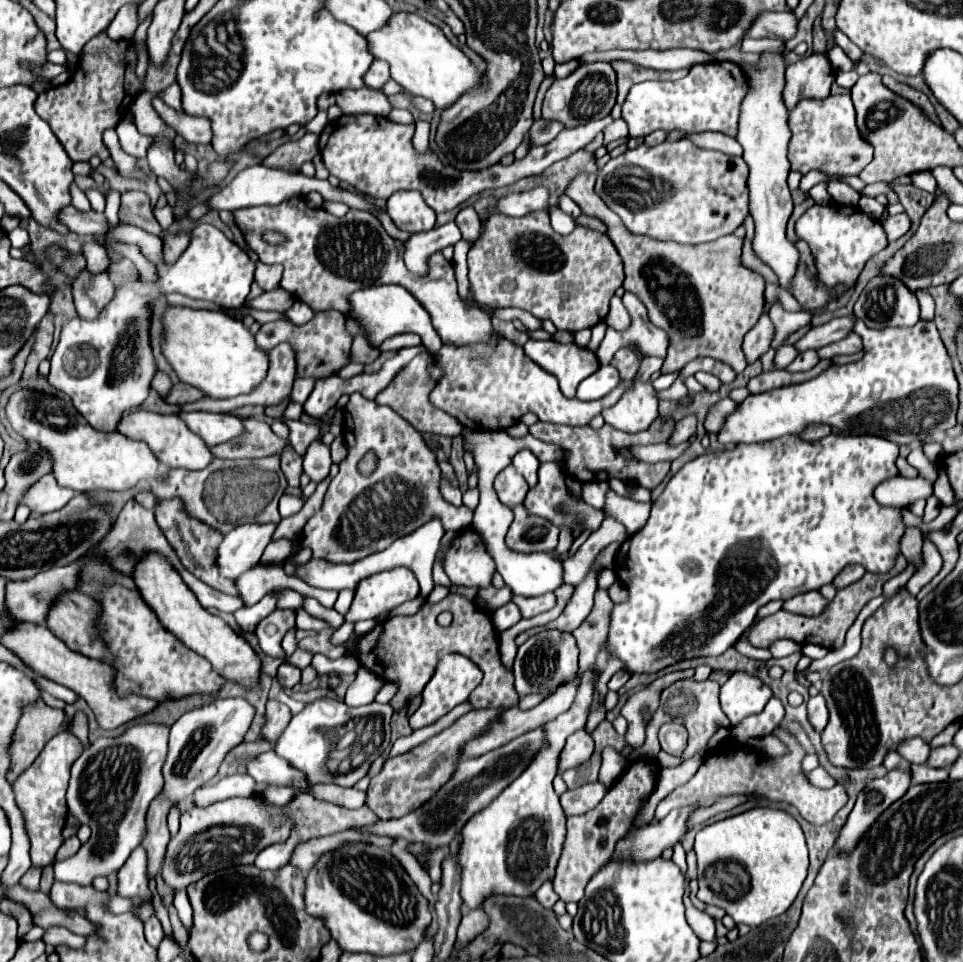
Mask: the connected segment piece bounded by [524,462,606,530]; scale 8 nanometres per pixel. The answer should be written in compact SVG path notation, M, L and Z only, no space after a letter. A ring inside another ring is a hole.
M542 462L542 464L540 464L538 484L536 484L536 488L530 488L530 490L528 490L528 496L526 496L526 500L524 500L524 508L526 508L528 514L532 514L532 516L544 516L544 518L550 520L552 524L556 524L556 526L568 526L568 528L574 528L574 524L582 518L586 528L598 530L600 524L602 524L602 520L606 518L606 514L604 514L602 510L590 508L586 502L574 500L574 498L568 494L566 484L564 484L564 474L562 474L562 470L560 470L554 462Z

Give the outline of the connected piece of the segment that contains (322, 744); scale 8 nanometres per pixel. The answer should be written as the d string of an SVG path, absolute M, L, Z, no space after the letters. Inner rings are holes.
M318 698L310 704L306 704L306 708L302 712L298 712L290 724L286 726L286 730L282 732L282 736L278 738L278 744L276 744L276 754L284 760L288 760L296 770L300 770L306 780L310 784L328 784L328 782L336 782L340 786L354 786L364 774L368 774L368 768L375 760L376 756L380 756L381 753L386 749L391 739L391 727L390 722L393 715L393 709L389 704L380 704L376 701L371 704L360 706L357 708L348 708L344 702L336 700L336 698ZM380 717L383 721L383 732L384 739L381 746L377 749L375 754L372 754L362 766L362 770L352 770L348 774L342 774L342 776L330 776L326 772L326 760L328 760L328 742L326 742L326 736L324 736L324 730L330 730L334 726L344 726L346 722L353 720L354 718L370 718Z

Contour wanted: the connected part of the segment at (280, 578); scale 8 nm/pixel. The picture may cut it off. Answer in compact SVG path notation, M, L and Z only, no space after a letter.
M258 564L236 580L236 590L238 590L236 596L244 602L244 606L252 606L252 604L260 602L270 590L274 590L278 586L292 588L292 590L302 594L302 590L306 588L306 582L292 578L292 576L286 576L282 564L280 566Z

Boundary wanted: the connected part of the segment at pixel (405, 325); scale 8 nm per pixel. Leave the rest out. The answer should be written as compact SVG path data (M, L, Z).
M388 284L388 286L364 288L350 296L350 304L352 304L352 312L348 316L364 326L374 346L380 346L382 340L396 336L396 334L404 334L404 332L418 334L422 338L424 348L431 354L436 354L443 345L441 338L436 336L436 331L432 328L432 320L428 312L404 286Z

